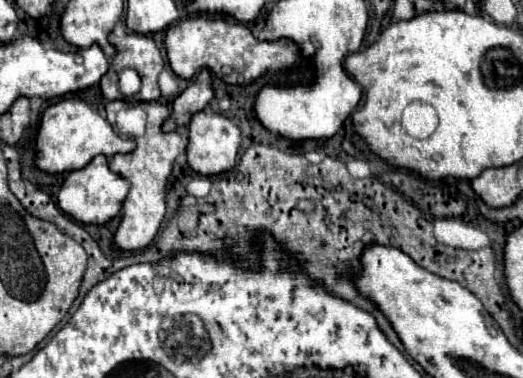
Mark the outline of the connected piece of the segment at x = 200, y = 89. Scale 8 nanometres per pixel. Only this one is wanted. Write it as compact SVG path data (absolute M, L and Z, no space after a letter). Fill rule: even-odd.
M201 69L197 77L189 83L189 87L173 101L173 113L171 119L177 125L187 125L191 121L191 115L197 111L203 111L207 103L213 99L213 85L211 75L207 69Z

